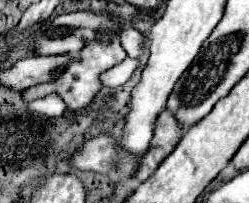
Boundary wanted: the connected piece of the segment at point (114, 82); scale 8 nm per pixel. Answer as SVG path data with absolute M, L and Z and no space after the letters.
M127 58L123 64L117 64L115 68L107 70L107 74L103 74L103 84L109 88L119 88L123 84L127 84L133 76L133 72L137 70L137 66L133 66L135 60Z

